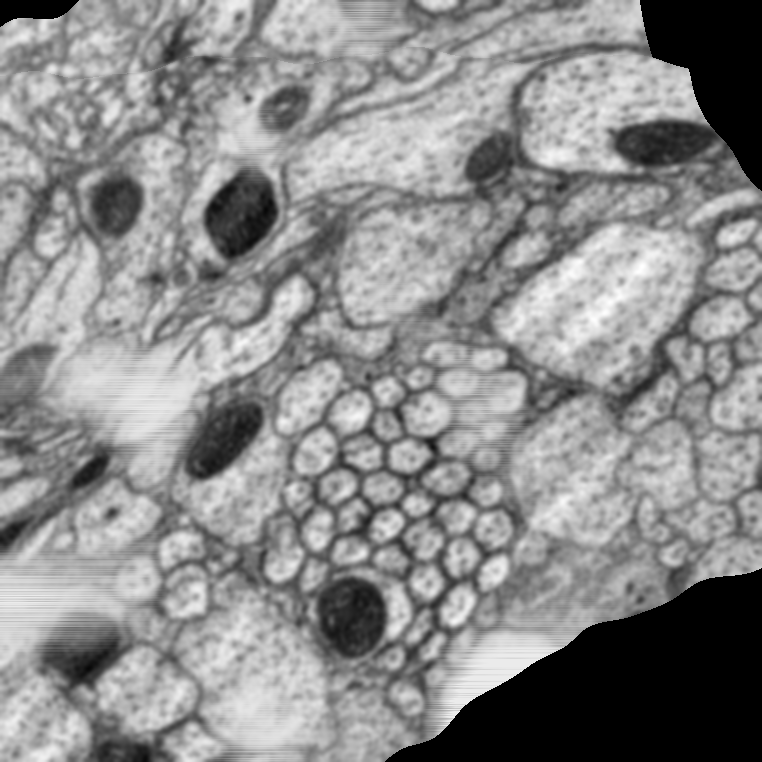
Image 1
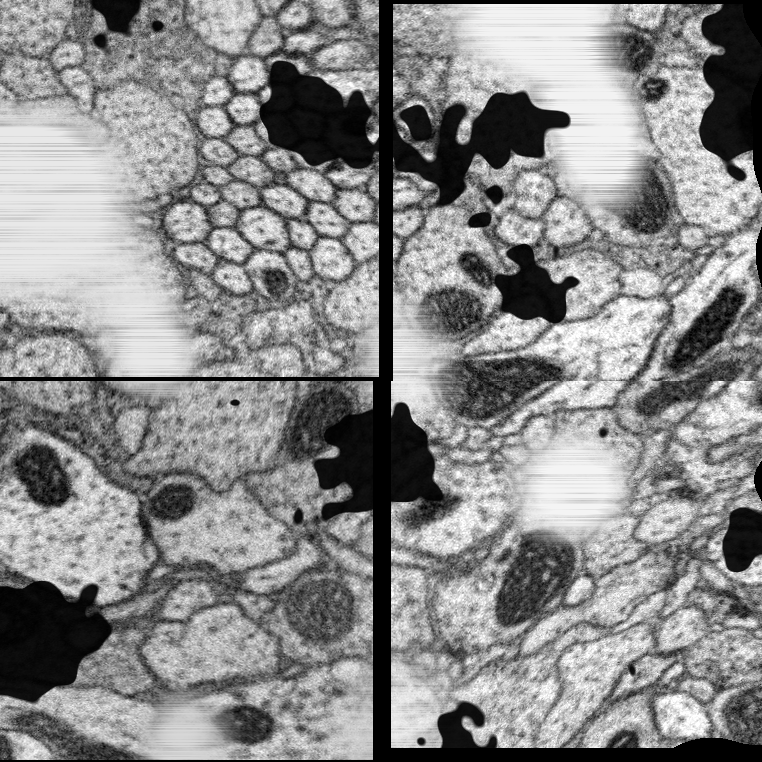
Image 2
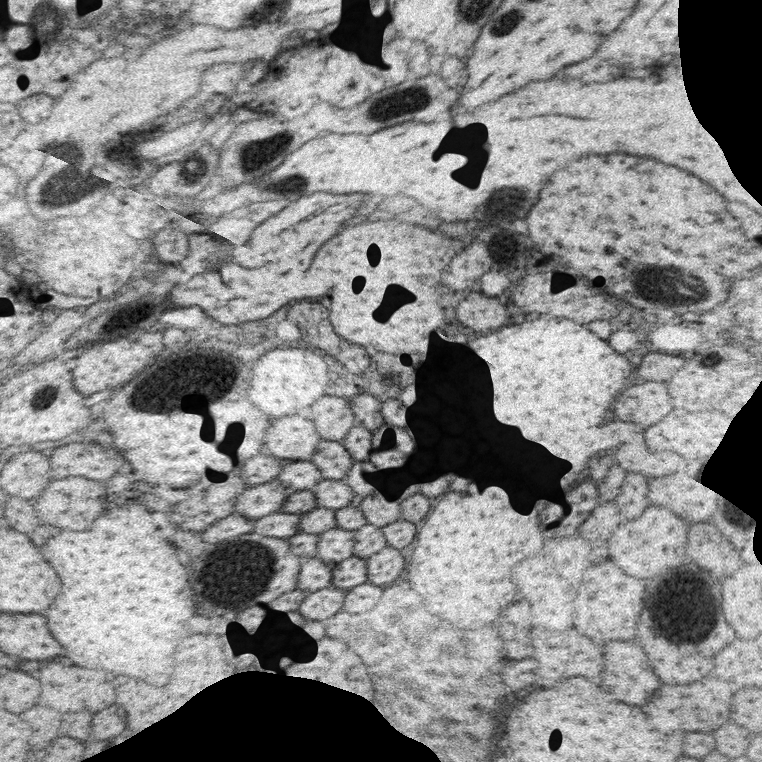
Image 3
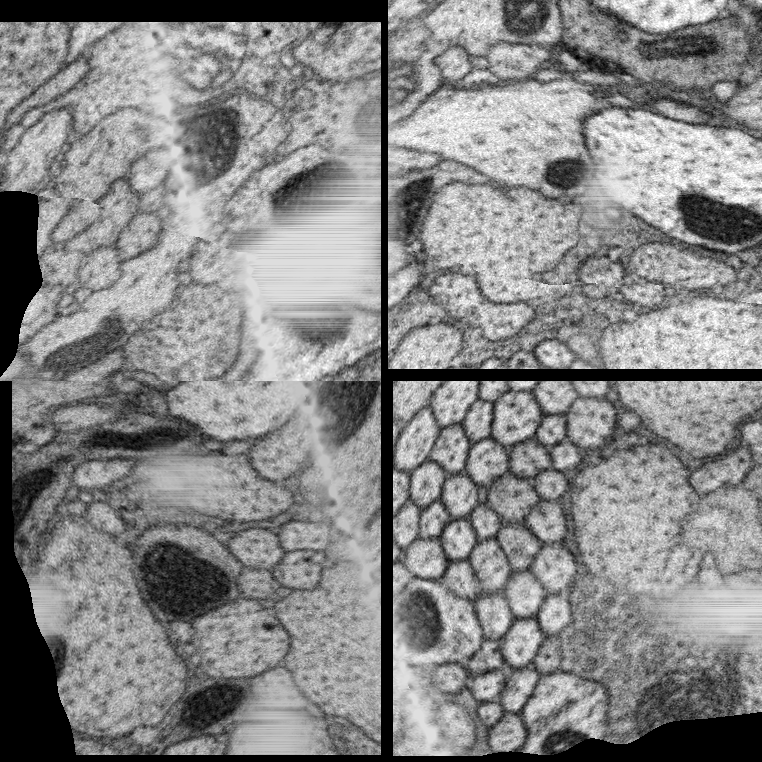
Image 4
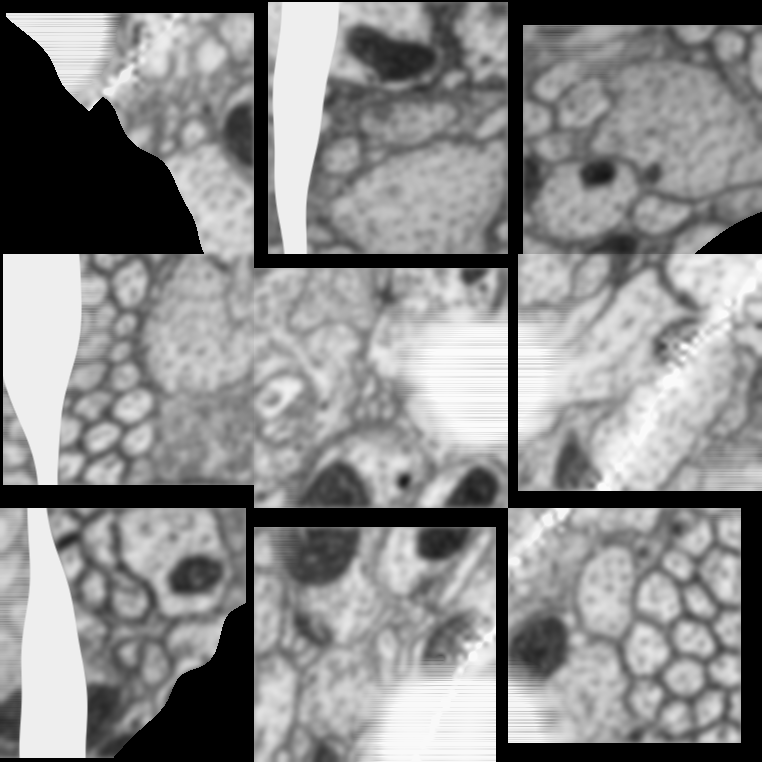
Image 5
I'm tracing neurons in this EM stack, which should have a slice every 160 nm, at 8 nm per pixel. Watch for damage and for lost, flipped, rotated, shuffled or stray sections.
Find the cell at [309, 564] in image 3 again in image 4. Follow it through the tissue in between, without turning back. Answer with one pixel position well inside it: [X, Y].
[493, 614]

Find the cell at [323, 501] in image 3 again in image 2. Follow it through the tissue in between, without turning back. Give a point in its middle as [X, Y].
[313, 185]

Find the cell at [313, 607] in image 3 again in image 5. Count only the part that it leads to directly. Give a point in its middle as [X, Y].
[104, 471]

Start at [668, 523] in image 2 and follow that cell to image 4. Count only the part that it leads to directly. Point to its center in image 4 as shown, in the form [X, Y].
[101, 268]

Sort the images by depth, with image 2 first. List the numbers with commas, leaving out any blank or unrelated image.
2, 5, 4, 1, 3

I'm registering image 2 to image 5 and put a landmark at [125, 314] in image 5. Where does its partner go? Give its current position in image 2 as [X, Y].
[206, 203]

